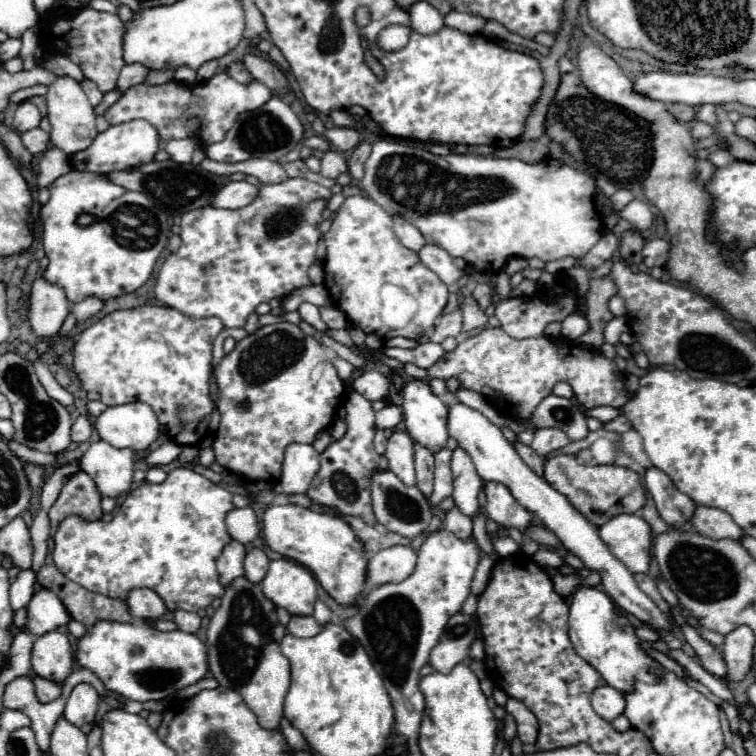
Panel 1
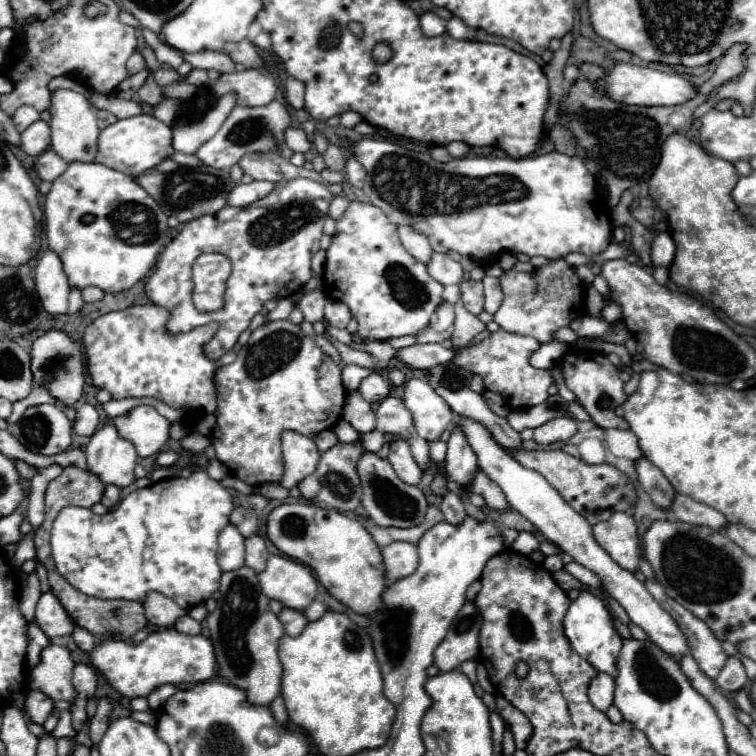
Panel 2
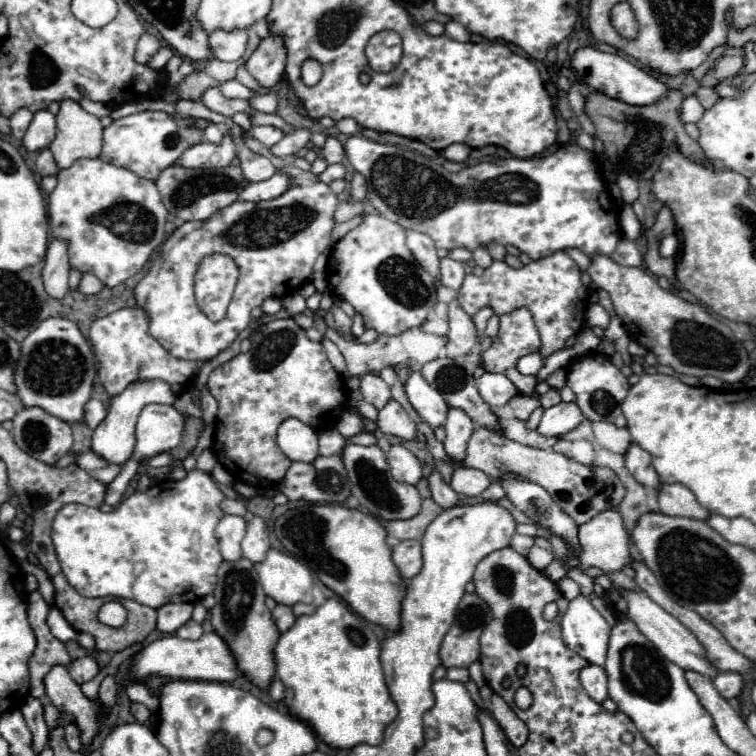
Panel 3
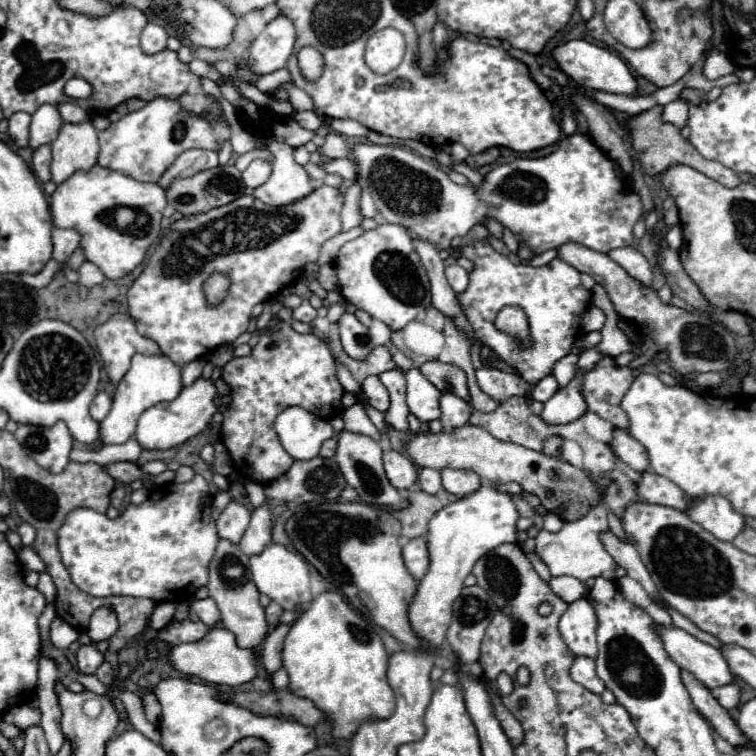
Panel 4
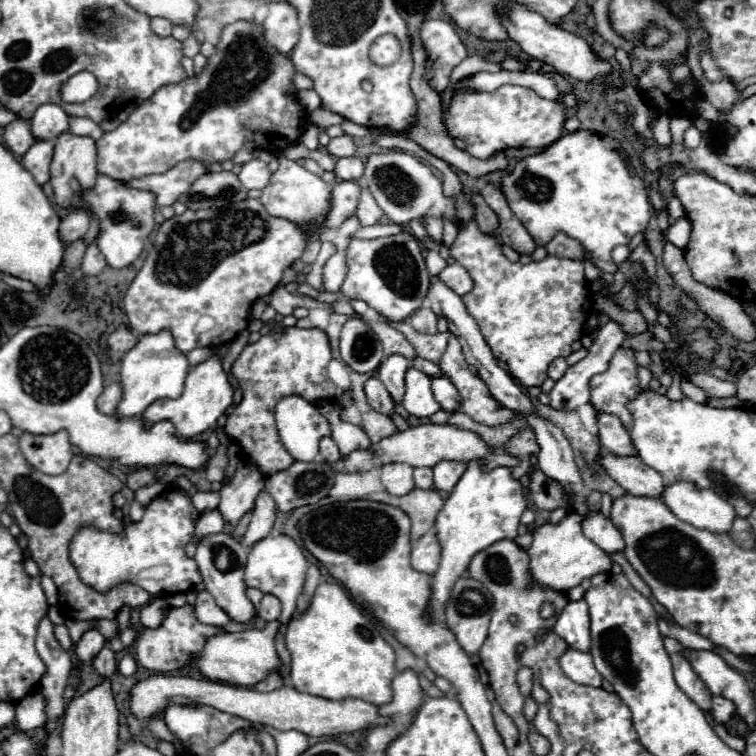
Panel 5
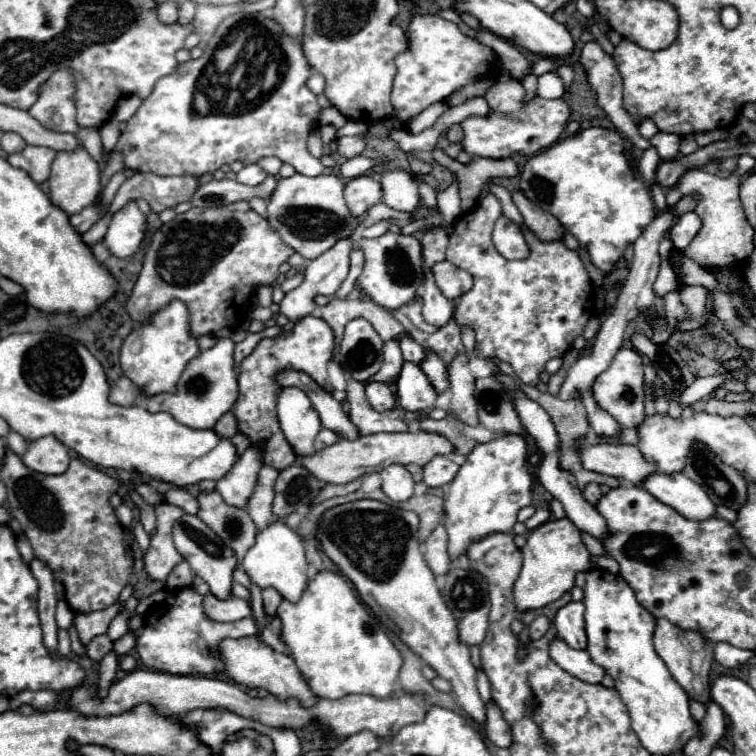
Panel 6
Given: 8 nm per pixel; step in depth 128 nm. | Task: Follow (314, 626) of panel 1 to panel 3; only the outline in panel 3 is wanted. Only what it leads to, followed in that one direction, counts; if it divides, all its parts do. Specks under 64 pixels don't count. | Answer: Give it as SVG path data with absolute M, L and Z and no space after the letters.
M278 604L278 606L272 610L272 620L276 622L276 626L278 626L280 632L286 632L286 630L294 624L296 618L294 618L290 606L282 606L282 604Z

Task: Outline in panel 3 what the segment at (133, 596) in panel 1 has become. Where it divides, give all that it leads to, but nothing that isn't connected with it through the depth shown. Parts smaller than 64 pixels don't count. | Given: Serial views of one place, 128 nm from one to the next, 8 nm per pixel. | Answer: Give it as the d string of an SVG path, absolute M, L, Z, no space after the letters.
M164 604L158 608L158 630L166 634L174 634L180 626L184 626L192 616L194 604Z

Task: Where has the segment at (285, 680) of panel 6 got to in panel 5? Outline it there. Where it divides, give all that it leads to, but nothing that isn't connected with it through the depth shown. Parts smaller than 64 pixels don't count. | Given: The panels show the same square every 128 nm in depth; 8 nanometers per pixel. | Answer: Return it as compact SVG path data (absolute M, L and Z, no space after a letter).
M268 622L264 628L252 628L242 632L222 632L206 640L200 656L194 658L198 670L216 682L226 682L234 686L254 686L264 680L270 672L280 672L282 662L274 648L274 636L278 632L278 622Z

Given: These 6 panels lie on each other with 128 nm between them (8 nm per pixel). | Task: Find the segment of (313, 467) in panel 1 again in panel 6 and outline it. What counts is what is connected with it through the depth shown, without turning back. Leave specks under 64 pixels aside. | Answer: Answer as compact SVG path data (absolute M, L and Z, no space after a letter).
M292 386L280 392L278 422L298 456L314 454L314 438L322 430L322 424L304 390Z

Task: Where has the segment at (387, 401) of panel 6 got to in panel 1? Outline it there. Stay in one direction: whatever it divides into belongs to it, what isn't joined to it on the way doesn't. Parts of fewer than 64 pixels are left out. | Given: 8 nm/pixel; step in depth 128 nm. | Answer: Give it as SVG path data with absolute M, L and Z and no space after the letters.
M368 370L364 372L356 382L354 382L354 390L360 392L366 400L374 402L374 400L382 400L388 396L388 388L390 388L390 380L376 370Z

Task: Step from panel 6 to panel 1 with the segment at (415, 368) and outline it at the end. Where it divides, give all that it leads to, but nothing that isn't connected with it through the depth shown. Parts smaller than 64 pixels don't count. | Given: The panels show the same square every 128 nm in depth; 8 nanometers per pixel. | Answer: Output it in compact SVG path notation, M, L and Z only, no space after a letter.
M410 380L402 390L404 424L412 440L438 452L448 440L448 406L432 392L426 380Z

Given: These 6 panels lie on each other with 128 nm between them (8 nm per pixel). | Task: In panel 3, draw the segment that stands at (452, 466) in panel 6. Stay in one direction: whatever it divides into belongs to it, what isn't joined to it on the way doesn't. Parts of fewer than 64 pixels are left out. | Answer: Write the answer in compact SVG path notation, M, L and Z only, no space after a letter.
M458 466L452 472L450 488L458 494L464 494L464 496L480 496L490 486L490 482L492 480L480 470Z

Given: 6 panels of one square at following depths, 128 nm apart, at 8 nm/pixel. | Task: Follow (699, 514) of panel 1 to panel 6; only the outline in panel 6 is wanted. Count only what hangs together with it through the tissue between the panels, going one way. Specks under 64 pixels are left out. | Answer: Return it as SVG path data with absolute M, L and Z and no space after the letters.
M594 444L580 450L582 468L624 478L632 484L640 484L648 474L656 472L652 462L640 456L640 448L634 444Z

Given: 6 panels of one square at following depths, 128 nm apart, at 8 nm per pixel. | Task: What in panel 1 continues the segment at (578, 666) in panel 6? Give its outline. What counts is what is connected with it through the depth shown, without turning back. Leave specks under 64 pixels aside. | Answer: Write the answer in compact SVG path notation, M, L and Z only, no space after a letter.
M604 684L598 686L592 692L592 708L604 718L604 720L614 720L624 712L624 698L622 692L616 692L616 688Z

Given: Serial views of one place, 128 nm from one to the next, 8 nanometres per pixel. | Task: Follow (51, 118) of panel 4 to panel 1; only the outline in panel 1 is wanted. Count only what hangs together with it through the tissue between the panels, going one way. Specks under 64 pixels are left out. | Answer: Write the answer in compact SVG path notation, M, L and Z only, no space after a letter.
M32 128L32 130L28 130L28 132L22 134L22 142L28 148L28 152L36 156L36 154L42 154L48 148L50 136L42 128Z

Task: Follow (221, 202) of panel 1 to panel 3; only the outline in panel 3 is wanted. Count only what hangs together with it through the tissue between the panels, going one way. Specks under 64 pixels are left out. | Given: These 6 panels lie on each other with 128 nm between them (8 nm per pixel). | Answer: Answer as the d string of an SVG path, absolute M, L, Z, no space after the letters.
M278 170L272 178L264 180L264 182L248 184L246 188L242 188L242 192L240 192L238 198L240 200L252 200L252 202L272 200L276 196L282 196L290 186L292 186L292 176L286 174L284 170Z

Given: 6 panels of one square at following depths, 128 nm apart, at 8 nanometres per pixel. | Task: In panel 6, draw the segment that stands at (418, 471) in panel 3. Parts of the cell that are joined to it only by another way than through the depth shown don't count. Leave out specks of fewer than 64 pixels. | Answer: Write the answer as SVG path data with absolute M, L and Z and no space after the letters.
M390 464L380 472L382 490L394 502L404 502L414 494L414 480L402 464Z

